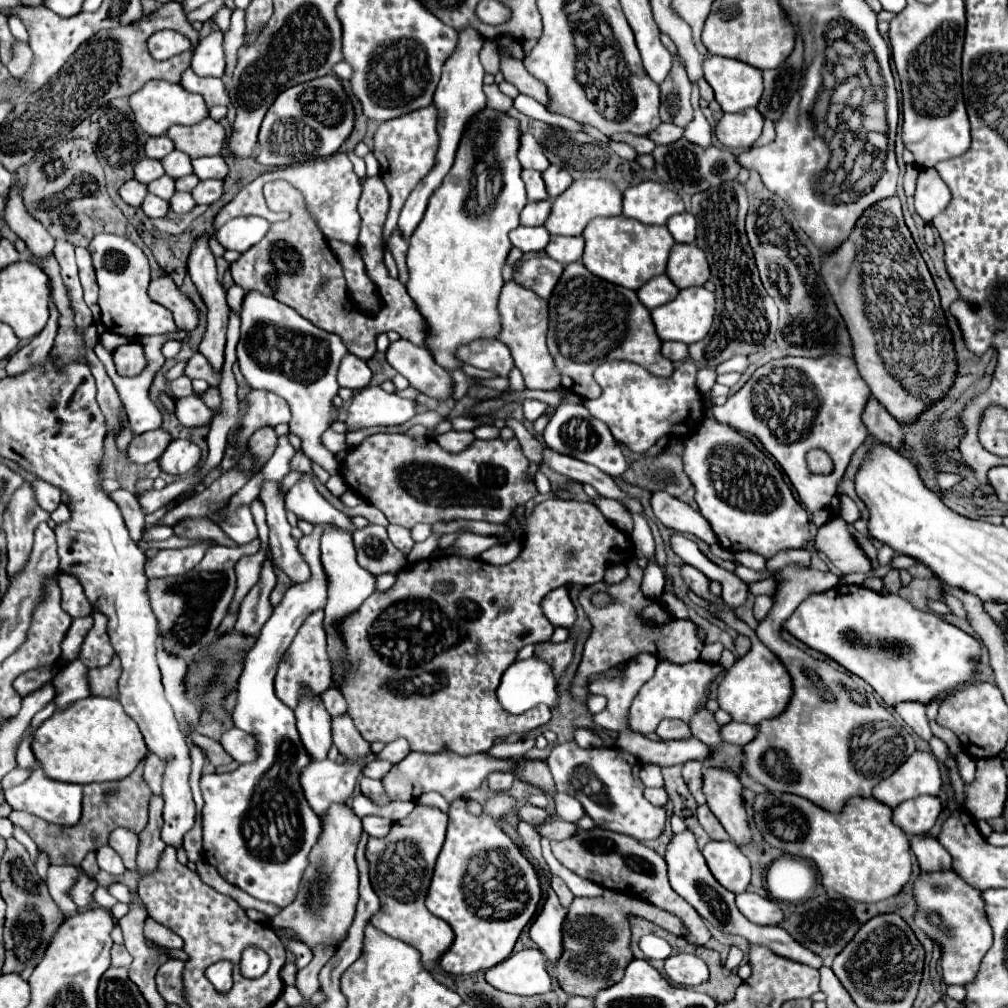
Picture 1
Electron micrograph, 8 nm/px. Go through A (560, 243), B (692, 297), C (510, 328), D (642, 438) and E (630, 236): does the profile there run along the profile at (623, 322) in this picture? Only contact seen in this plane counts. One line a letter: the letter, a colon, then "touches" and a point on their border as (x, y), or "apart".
A: touches (572, 262)
B: touches (655, 327)
C: touches (549, 349)
D: touches (625, 360)
E: touches (605, 279)

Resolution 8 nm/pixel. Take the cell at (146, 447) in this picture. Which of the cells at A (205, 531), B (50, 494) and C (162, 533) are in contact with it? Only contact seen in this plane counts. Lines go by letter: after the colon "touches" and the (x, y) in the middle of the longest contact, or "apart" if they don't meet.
A: apart
B: apart
C: apart

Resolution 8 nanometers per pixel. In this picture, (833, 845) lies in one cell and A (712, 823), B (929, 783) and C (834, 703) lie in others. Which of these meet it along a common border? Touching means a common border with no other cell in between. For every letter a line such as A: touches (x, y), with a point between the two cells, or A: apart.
A: apart
B: touches (882, 802)
C: touches (815, 803)

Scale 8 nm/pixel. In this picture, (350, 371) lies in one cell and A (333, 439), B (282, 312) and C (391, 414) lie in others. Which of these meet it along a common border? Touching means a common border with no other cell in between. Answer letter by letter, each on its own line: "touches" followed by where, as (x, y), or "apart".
A: apart
B: touches (338, 368)
C: touches (362, 388)

